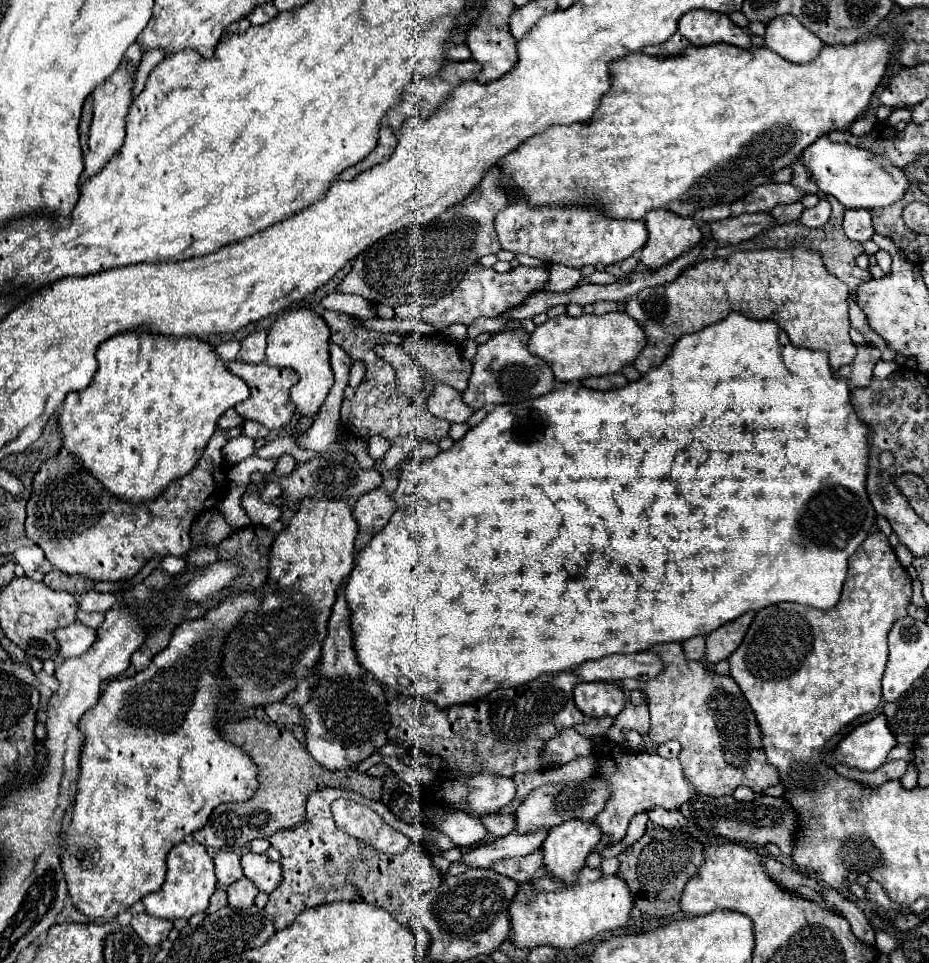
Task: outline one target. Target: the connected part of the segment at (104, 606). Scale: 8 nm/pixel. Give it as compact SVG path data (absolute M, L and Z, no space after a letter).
M88 590L78 596L78 608L84 612L108 612L116 602L114 594L104 594L96 590Z

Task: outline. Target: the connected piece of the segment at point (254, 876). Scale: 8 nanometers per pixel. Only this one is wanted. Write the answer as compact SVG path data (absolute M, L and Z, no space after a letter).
M242 854L242 870L244 876L258 886L258 890L268 894L274 892L274 888L282 882L282 866L278 862L272 862L266 854Z

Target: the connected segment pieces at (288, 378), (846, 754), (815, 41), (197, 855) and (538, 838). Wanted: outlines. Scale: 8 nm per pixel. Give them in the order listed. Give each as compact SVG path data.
M232 360L226 366L232 374L240 376L250 386L250 398L244 400L242 404L234 406L234 410L244 420L256 420L256 422L264 424L268 430L280 430L292 420L292 416L296 412L296 406L290 400L290 388L296 384L296 372L292 372L290 368L272 368L266 362L246 364L242 360Z
M878 714L870 722L850 732L834 750L836 760L858 770L876 770L888 758L888 752L896 746L896 738L888 728L884 714Z
M780 16L772 24L766 24L764 40L770 50L792 64L808 64L824 48L824 42L808 32L794 16Z
M180 842L168 852L168 872L166 882L158 892L146 894L142 898L146 912L156 918L176 920L176 918L190 918L198 912L204 912L208 908L210 896L216 890L216 876L214 876L214 862L208 856L206 848L200 844L186 844Z
M536 832L536 834L508 834L502 838L492 838L486 840L484 844L476 846L474 850L466 852L458 862L452 862L448 872L452 876L462 874L468 868L488 868L492 862L500 860L500 858L514 858L514 856L526 856L534 850L540 848L540 844L544 842L546 832Z

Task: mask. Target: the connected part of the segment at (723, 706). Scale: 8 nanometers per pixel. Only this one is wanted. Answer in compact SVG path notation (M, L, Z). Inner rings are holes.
M680 642L658 644L650 650L666 662L662 676L656 676L652 680L622 680L622 684L626 688L642 690L648 696L648 708L652 718L648 736L652 738L652 742L660 744L676 738L682 744L682 752L678 758L682 762L686 778L698 788L698 792L706 796L726 796L732 794L738 786L748 786L754 792L762 792L764 788L778 784L778 772L768 766L762 750L762 734L756 724L756 716L734 678L716 674L712 668L708 668L708 664L700 660L688 660Z

